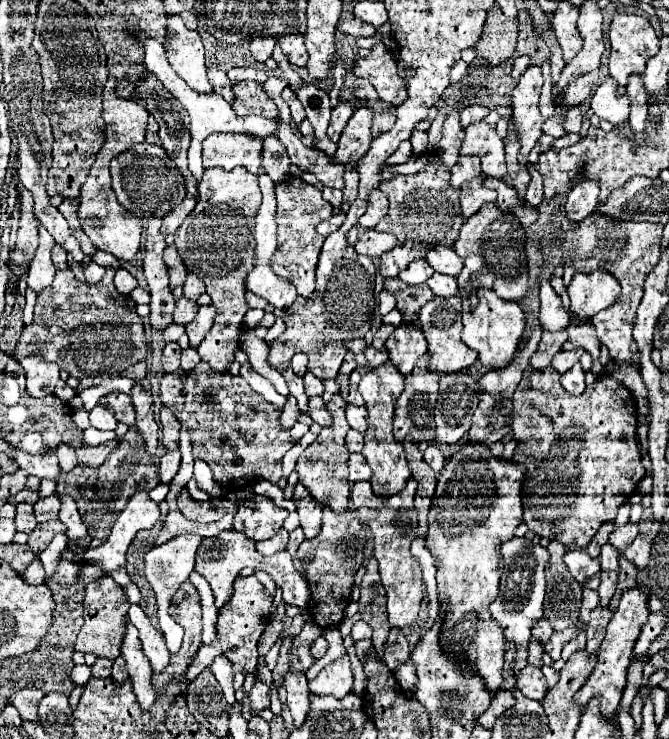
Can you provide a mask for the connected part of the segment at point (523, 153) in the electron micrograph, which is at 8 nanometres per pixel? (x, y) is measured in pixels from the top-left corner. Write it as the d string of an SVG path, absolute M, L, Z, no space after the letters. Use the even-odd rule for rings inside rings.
M530 65L526 73L518 79L518 85L512 91L512 125L514 133L520 141L520 165L528 163L530 149L536 145L538 137L542 135L542 115L538 109L542 89L542 71L538 65Z

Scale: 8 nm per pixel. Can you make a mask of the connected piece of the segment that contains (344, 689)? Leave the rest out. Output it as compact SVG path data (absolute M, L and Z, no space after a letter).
M344 655L342 659L326 665L312 681L310 681L310 691L314 695L332 695L336 699L342 699L344 695L350 693L352 689L352 669L350 669L350 659Z

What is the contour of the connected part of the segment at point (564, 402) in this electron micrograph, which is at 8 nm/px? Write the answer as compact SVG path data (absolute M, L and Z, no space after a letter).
M528 367L524 377L512 397L512 433L518 441L512 463L524 463L524 523L528 529L542 539L556 539L566 545L566 549L586 547L602 523L614 521L616 511L634 493L646 469L640 459L640 447L636 439L638 411L632 393L612 375L598 377L586 391L578 397L568 393L561 386L556 369L538 370Z

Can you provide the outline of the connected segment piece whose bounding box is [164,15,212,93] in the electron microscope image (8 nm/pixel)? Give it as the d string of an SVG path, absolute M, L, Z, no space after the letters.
M168 15L166 25L166 55L170 67L180 75L196 93L212 93L206 77L204 47L200 35L184 25L180 15Z

